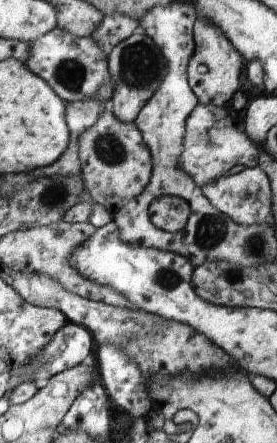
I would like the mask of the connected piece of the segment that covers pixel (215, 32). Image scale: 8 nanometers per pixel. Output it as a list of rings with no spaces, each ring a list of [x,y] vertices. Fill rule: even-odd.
[[[198,19],[193,26],[195,40],[194,54],[190,57],[187,66],[187,79],[190,88],[195,92],[197,99],[203,105],[224,107],[226,102],[240,88],[240,76],[245,60],[235,46],[221,34],[217,26],[208,21]]]

